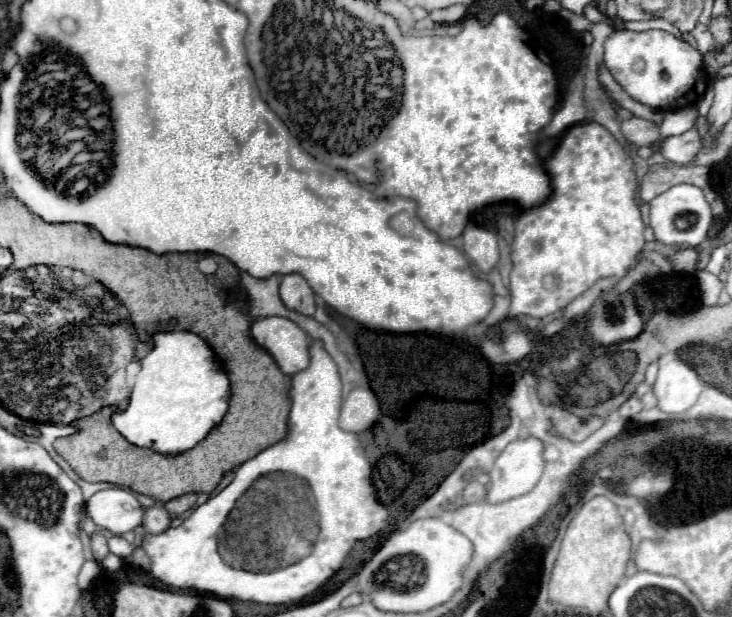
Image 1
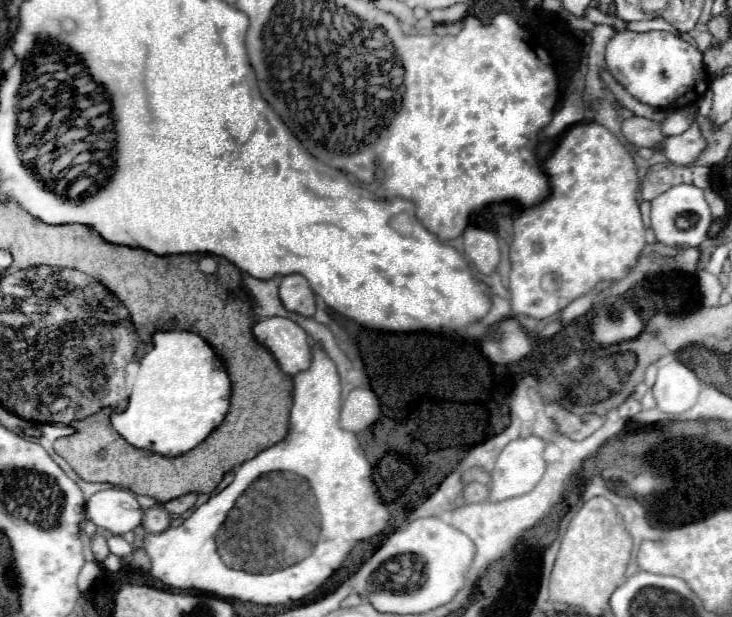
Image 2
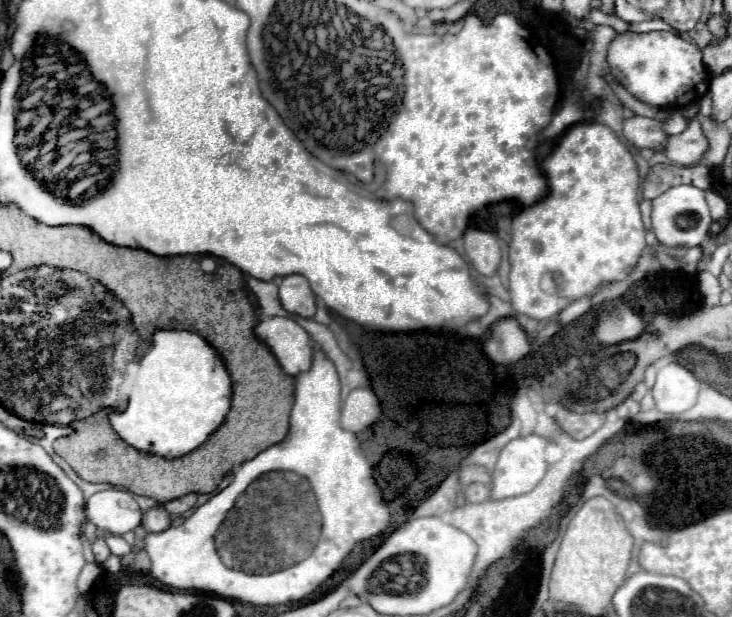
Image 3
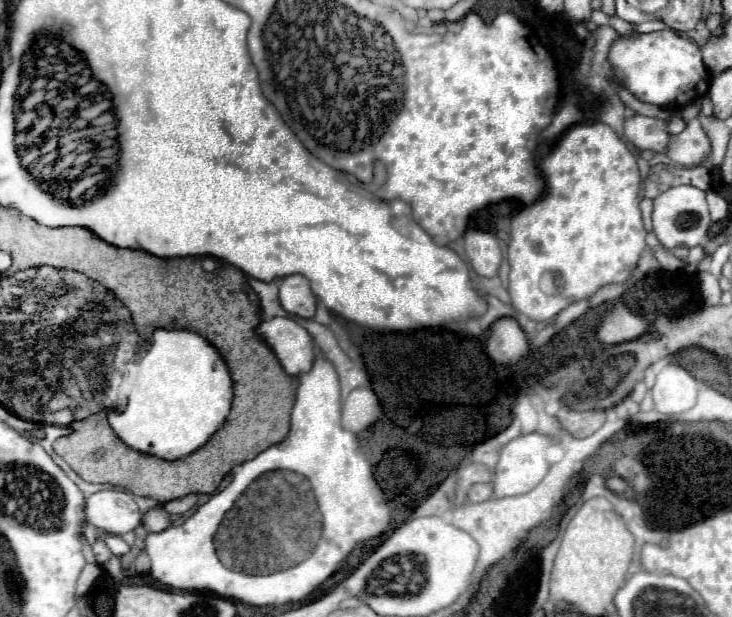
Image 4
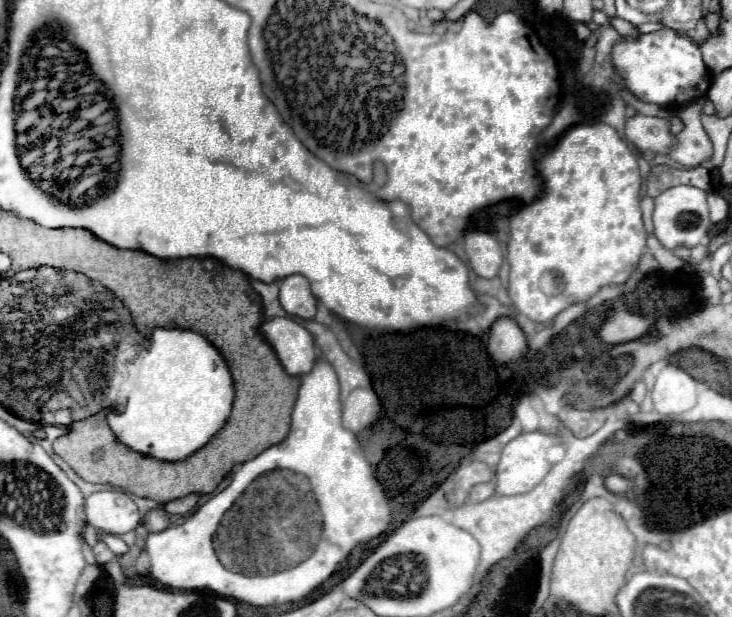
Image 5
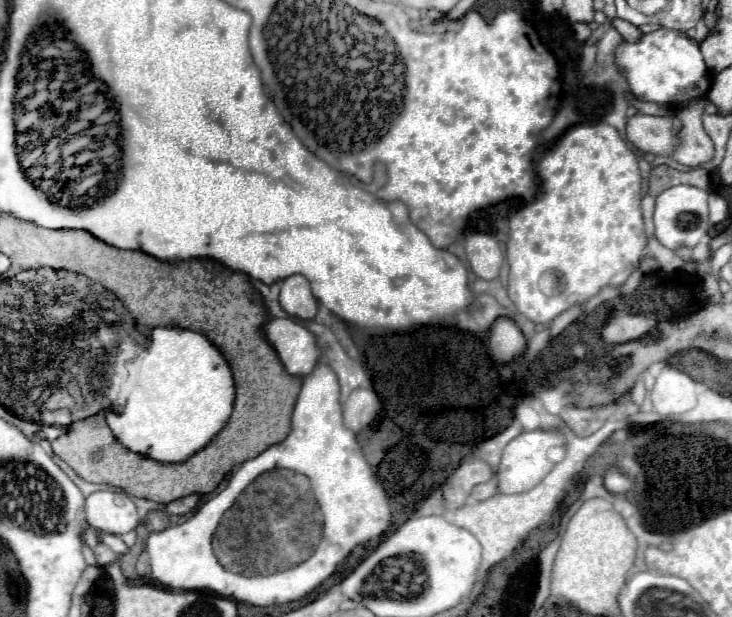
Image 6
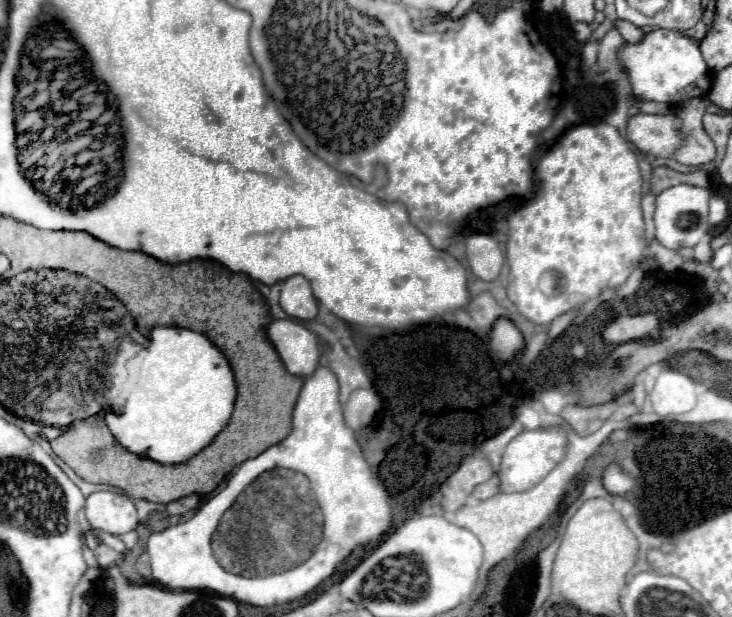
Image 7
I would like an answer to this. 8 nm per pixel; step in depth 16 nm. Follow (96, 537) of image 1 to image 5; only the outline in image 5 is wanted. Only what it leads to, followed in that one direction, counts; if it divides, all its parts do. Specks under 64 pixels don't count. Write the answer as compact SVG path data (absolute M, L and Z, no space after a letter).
M102 540L96 542L96 546L94 546L94 556L96 556L96 562L98 562L100 566L104 566L106 562L110 562L110 560L114 558L112 550L110 550Z

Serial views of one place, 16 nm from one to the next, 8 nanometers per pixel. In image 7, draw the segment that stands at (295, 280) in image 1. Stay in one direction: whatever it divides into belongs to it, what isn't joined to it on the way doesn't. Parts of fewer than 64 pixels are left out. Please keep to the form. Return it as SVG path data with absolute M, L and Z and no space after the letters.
M290 276L280 284L280 306L282 310L300 320L314 320L318 314L318 302L304 276Z

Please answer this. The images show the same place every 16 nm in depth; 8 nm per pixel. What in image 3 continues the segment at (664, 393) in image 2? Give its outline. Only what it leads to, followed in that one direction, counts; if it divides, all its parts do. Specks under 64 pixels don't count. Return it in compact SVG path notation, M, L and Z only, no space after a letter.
M680 362L666 364L652 388L656 408L664 414L680 414L690 410L702 390L702 382Z

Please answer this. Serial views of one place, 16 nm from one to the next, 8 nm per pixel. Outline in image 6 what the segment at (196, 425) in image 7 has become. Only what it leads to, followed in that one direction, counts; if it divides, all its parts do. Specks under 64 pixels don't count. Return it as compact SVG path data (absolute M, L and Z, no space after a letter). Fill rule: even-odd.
M134 325L130 334L134 336L132 344L120 346L122 344L120 338L114 350L108 352L108 364L110 364L108 394L116 392L116 400L111 403L110 408L119 411L127 402L125 391L132 391L132 394L128 398L124 412L122 414L108 412L106 422L112 428L114 436L120 440L120 444L124 444L128 450L138 452L142 456L150 456L160 462L184 462L200 448L204 448L214 438L214 434L218 434L224 428L226 416L230 416L232 412L236 390L234 390L234 380L228 362L210 340L200 340L200 334L192 330L154 328L151 336L146 338L136 330ZM118 348L122 348L124 354L118 354Z

